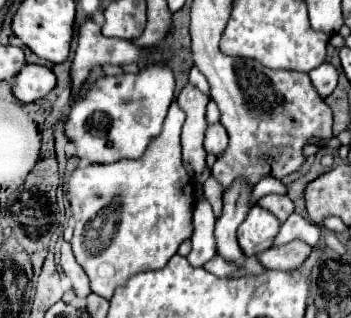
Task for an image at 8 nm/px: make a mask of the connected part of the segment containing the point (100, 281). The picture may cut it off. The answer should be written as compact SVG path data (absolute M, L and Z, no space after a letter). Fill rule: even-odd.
M172 102L160 136L152 140L152 144L148 146L146 154L140 160L78 166L68 180L66 194L68 194L72 218L74 218L72 250L74 250L76 262L84 268L84 272L90 278L92 292L102 298L112 298L114 290L118 286L122 286L130 276L138 274L140 270L164 268L166 262L178 252L178 246L184 240L188 240L194 232L192 210L194 210L196 186L182 164L182 154L180 154L182 124L184 124L184 112L180 112L180 106L176 102Z

